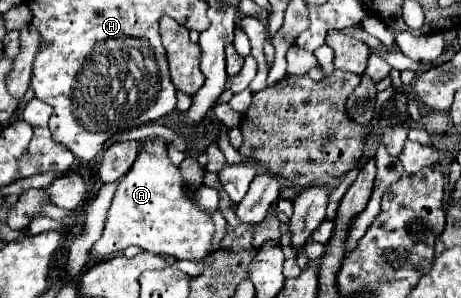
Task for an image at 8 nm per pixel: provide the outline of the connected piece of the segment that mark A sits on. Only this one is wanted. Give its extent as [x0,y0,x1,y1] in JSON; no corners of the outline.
[90,140,214,260]

